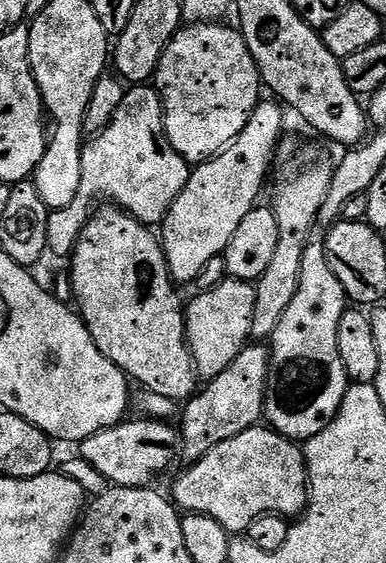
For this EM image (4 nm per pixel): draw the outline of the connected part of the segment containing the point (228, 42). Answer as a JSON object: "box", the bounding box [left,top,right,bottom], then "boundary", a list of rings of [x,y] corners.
{"box":[153,21,261,165],"boundary":[[[212,21],[180,27],[155,70],[153,86],[163,103],[164,131],[173,149],[191,165],[228,147],[261,102],[257,65],[238,30],[223,25]]]}

